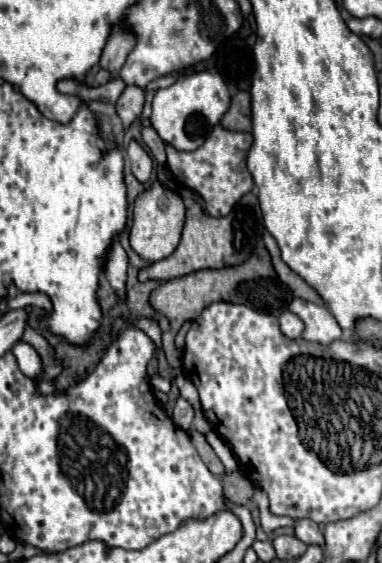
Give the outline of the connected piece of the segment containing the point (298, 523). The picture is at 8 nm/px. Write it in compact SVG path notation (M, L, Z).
M294 519L294 535L304 541L306 545L324 545L324 535L320 527L310 519Z

